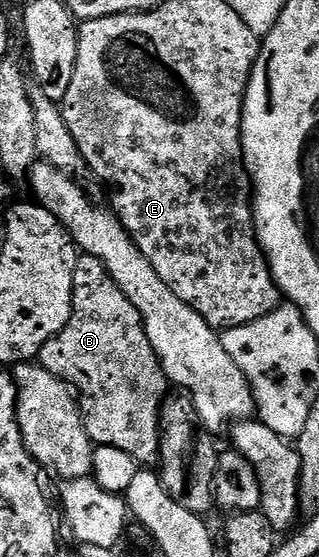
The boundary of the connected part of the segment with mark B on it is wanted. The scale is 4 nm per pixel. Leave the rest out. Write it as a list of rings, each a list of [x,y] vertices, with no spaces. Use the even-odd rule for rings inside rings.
[[[81,253],[75,263],[71,319],[59,335],[43,343],[39,364],[73,386],[94,446],[119,448],[138,463],[156,462],[159,411],[171,382],[147,339],[139,311],[111,279],[107,267],[90,253]]]

